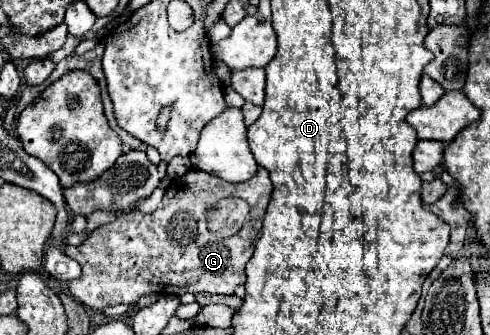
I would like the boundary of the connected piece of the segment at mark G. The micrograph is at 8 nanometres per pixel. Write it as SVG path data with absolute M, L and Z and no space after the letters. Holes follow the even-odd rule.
M192 168L184 176L180 176L164 192L164 198L162 198L162 202L154 214L126 212L118 220L96 228L86 238L84 244L68 246L68 250L66 250L68 256L74 258L82 266L82 276L68 284L68 292L94 312L102 312L104 308L118 306L118 304L136 306L136 302L142 296L148 296L152 292L156 292L156 294L178 294L178 296L186 294L186 292L192 292L192 294L198 294L198 292L234 294L234 288L238 284L246 282L244 266L254 252L256 236L260 232L260 220L264 218L266 206L270 202L270 194L272 194L272 182L270 182L266 168L258 168L258 172L248 182L242 182L242 184L230 184L226 180L220 180L218 176L212 176L208 172ZM234 196L248 202L252 222L250 222L250 226L246 226L244 232L238 232L230 238L216 238L206 226L208 210L212 210L222 198L234 198Z

